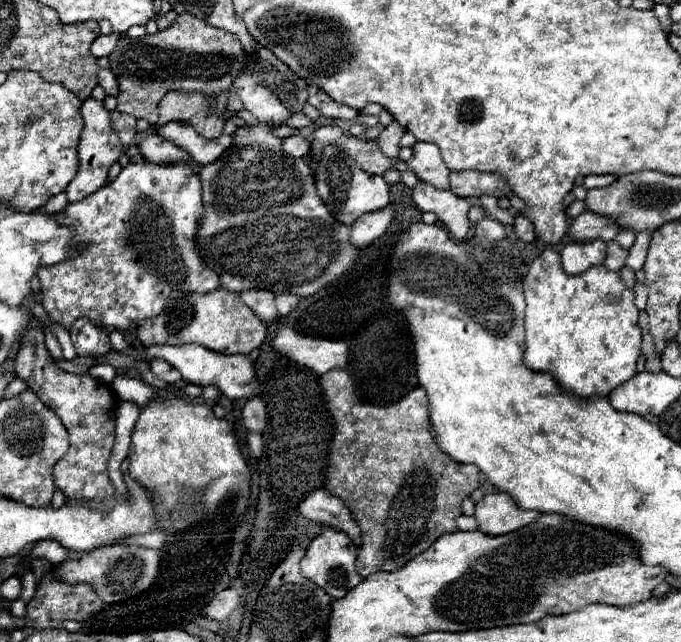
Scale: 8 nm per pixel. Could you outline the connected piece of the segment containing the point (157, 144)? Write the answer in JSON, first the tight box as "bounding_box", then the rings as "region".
{"bounding_box":[139,134,199,172],"region":[[[149,134],[145,136],[139,144],[139,154],[147,160],[147,162],[155,162],[155,164],[167,164],[167,162],[189,162],[193,166],[195,172],[199,172],[199,164],[195,164],[191,160],[191,156],[187,156],[187,152],[183,152],[181,148],[177,148],[175,144],[163,140],[157,134]]]}

